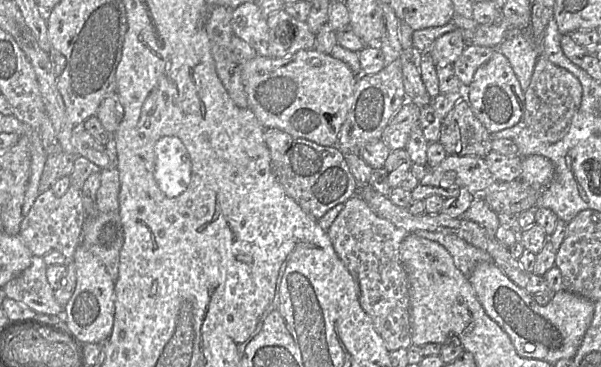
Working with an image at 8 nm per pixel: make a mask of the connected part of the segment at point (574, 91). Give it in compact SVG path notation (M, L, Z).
M540 55L535 65L530 84L524 90L524 113L521 121L530 134L547 144L561 141L568 133L572 119L582 99L579 80L566 69L551 63Z

